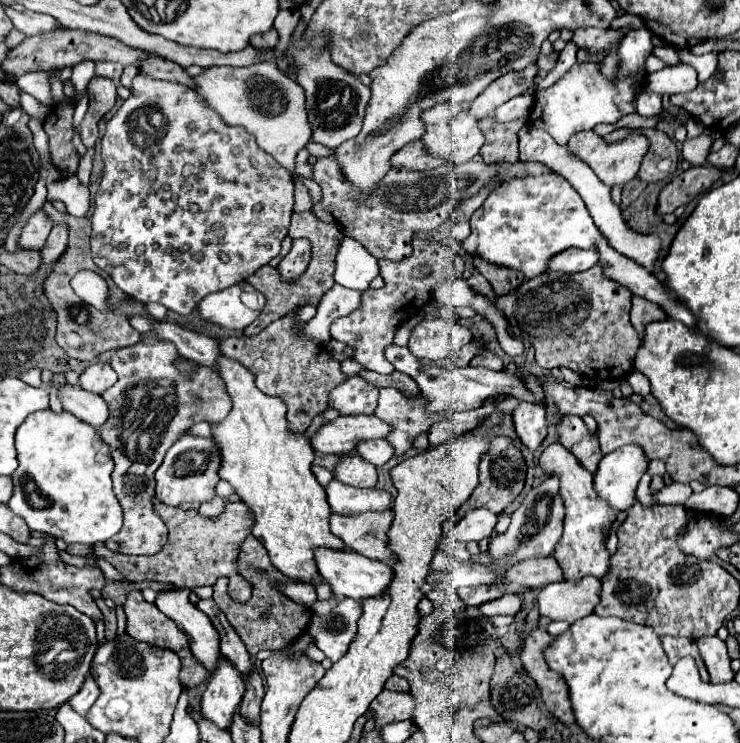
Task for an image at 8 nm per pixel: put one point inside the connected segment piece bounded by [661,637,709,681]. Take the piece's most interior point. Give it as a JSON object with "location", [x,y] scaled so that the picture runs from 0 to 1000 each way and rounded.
{"location":[914,871]}

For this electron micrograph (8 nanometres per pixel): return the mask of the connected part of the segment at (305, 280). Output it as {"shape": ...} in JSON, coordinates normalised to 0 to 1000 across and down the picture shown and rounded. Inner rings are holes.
{"shape":[[[420,284],[415,287],[396,287],[393,292],[392,304],[389,308],[389,318],[395,322],[414,320],[420,324],[423,330],[423,349],[418,354],[418,362],[407,373],[401,373],[399,378],[382,378],[382,373],[377,373],[377,365],[369,362],[366,357],[353,359],[350,365],[345,365],[334,378],[358,397],[361,410],[358,416],[350,421],[350,427],[328,445],[331,454],[345,454],[347,448],[353,448],[366,432],[388,424],[396,410],[407,410],[407,408],[418,408],[418,410],[428,410],[434,405],[434,400],[453,384],[450,378],[450,365],[453,365],[453,343],[458,338],[458,330],[464,324],[464,314],[447,303],[447,300],[436,300],[431,297]]]}

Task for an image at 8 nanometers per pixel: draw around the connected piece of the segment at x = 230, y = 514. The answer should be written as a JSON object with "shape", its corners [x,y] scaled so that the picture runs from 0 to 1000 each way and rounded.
{"shape":[[[209,672],[209,688],[223,701],[228,712],[226,734],[218,739],[218,744],[207,750],[177,750],[177,747],[161,747],[150,744],[139,731],[128,734],[128,747],[147,755],[158,769],[164,769],[174,782],[215,782],[247,790],[247,779],[253,790],[269,790],[269,787],[288,787],[293,777],[309,777],[315,779],[315,806],[323,812],[331,812],[339,803],[339,787],[323,774],[318,774],[318,758],[323,744],[323,731],[328,723],[339,717],[342,696],[334,680],[328,677],[307,677],[304,688],[293,699],[274,699],[266,688],[247,688],[245,682],[226,682],[218,674]]]}

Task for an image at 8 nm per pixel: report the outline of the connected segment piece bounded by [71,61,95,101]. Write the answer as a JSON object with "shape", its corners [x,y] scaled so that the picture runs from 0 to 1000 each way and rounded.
{"shape":[[[112,82],[112,85],[99,90],[96,109],[99,109],[99,117],[101,117],[101,136],[104,136],[107,125],[118,120],[118,112],[123,109],[123,104],[128,104],[128,85],[126,82]]]}

